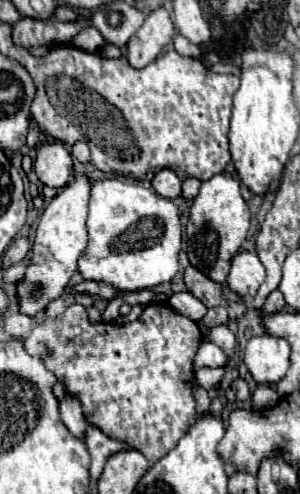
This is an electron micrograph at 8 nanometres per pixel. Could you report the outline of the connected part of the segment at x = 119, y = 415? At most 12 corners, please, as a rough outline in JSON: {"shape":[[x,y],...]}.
{"shape":[[158,303],[82,305],[24,339],[104,435],[168,455],[198,415],[202,333]]}

